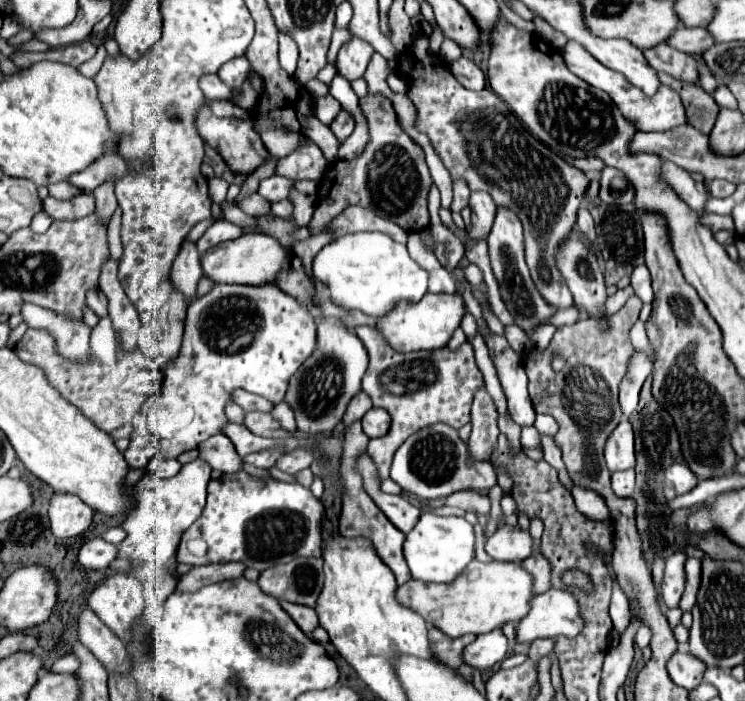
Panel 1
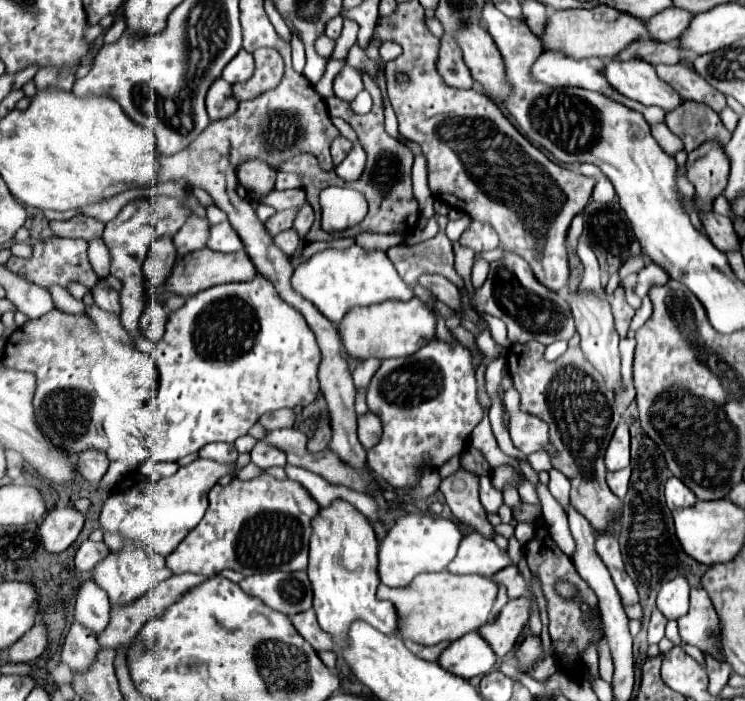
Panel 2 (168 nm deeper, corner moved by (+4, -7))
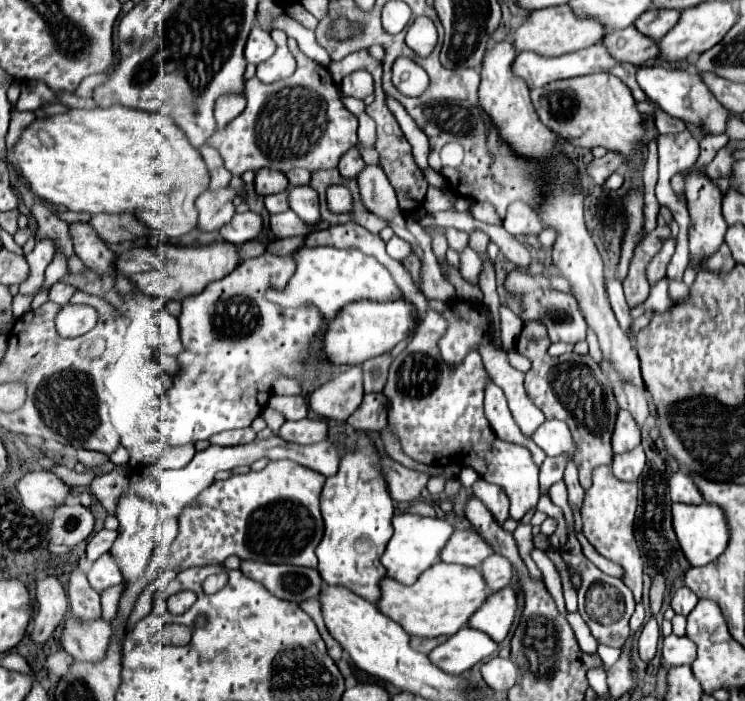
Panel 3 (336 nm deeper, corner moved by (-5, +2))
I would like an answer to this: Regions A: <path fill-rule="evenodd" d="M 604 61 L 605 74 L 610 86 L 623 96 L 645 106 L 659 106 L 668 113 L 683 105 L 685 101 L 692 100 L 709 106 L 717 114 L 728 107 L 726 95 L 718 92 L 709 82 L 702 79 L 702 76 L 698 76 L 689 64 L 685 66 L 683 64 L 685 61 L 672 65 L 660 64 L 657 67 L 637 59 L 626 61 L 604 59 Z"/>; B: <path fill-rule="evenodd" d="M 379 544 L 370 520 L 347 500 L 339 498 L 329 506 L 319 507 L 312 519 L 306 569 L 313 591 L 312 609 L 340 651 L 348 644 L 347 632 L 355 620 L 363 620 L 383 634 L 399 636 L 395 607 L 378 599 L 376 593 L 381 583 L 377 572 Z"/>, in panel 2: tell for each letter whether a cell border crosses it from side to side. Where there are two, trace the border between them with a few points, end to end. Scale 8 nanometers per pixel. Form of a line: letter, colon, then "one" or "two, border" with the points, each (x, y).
A: two, border (655, 67), (656, 73), (686, 100)
B: one

